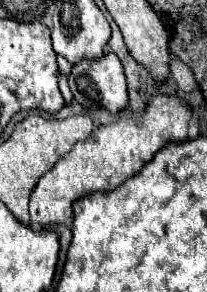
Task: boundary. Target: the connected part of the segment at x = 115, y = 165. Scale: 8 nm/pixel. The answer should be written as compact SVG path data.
M157 95L149 101L143 113L127 113L127 117L121 117L113 125L97 127L87 141L79 141L71 153L67 153L67 159L61 159L49 173L43 175L43 179L39 179L29 203L31 223L41 227L69 223L73 217L71 205L79 197L117 189L127 179L137 175L157 151L167 147L167 143L185 143L189 119L191 109L183 101L177 97Z

